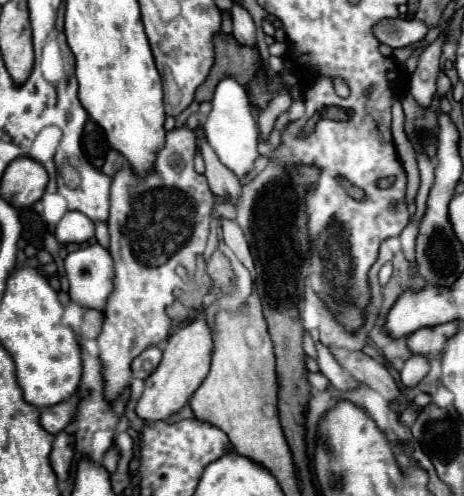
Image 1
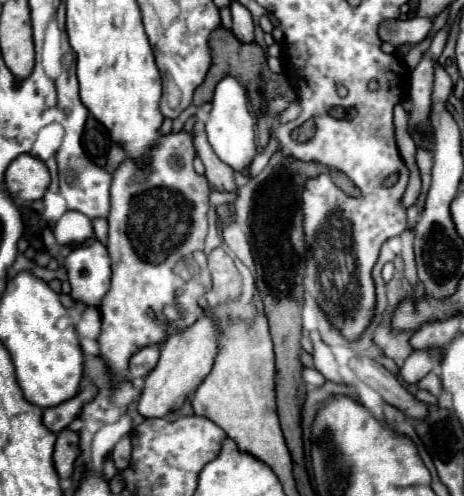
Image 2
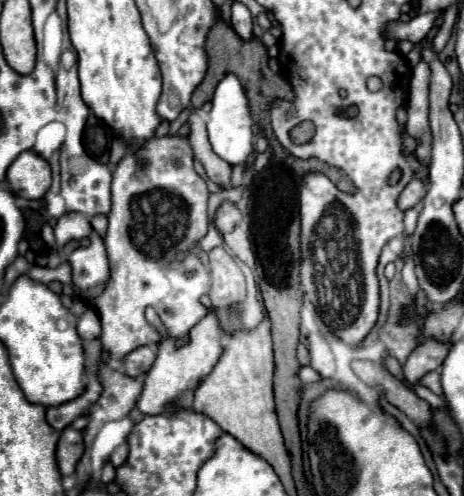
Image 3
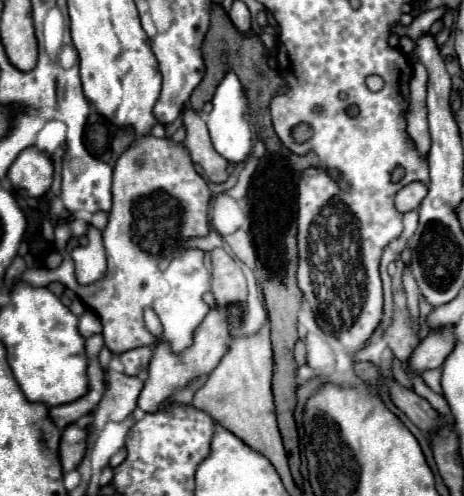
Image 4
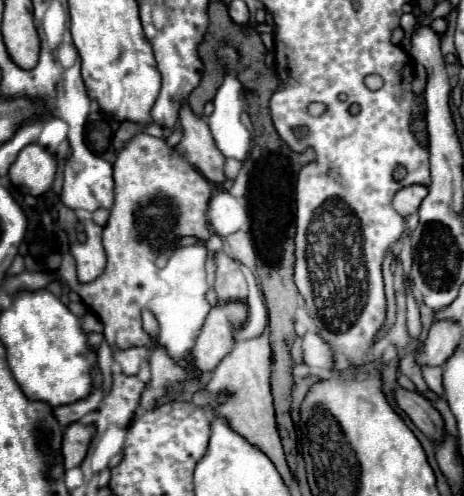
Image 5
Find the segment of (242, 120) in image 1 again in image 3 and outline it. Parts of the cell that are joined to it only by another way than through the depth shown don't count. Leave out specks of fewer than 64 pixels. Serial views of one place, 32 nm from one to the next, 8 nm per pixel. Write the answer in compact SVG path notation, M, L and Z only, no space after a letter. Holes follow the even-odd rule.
M228 74L222 78L222 82L216 86L212 110L208 114L208 140L214 148L214 152L226 160L230 166L246 166L248 160L256 154L254 150L254 120L250 116L250 106L246 92L238 78L234 74Z

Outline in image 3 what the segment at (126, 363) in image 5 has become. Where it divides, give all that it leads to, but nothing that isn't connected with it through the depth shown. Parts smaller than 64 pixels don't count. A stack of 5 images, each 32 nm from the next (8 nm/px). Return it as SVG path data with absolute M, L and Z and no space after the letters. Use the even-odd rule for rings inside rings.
M142 346L142 348L134 350L134 352L130 352L126 356L126 360L124 360L126 374L130 378L138 378L138 376L146 374L152 368L152 364L154 364L156 354L158 354L158 348L156 346Z

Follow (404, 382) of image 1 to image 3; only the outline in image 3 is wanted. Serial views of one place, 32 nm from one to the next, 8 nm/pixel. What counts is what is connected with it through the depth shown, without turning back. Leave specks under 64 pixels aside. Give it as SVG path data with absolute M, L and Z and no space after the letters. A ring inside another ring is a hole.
M422 344L420 348L416 348L408 356L408 360L404 364L404 378L406 378L406 382L414 384L424 374L436 370L442 364L446 352L448 352L446 344Z

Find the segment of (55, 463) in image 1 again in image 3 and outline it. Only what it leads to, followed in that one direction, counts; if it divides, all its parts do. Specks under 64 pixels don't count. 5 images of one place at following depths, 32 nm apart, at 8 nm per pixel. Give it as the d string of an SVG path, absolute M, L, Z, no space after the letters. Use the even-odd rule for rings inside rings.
M70 426L66 430L62 430L58 446L56 446L56 462L58 462L62 476L74 474L74 466L76 466L78 458L82 456L82 450L84 450L84 446L82 446L80 432Z

